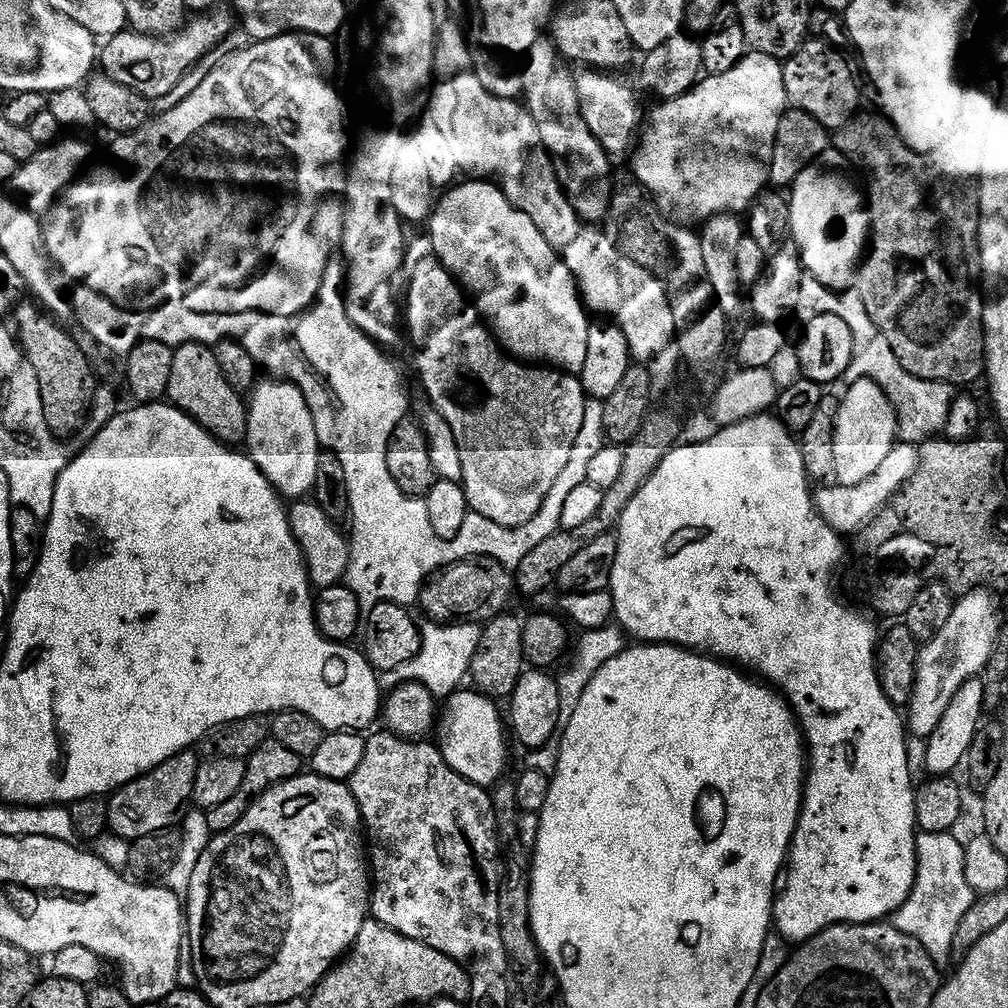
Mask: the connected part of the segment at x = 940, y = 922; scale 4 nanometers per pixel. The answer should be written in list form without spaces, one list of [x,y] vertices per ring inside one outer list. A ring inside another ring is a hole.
[[[920,832],[916,838],[916,881],[906,902],[894,914],[896,928],[919,942],[937,968],[947,969],[947,964],[954,960],[954,933],[966,910],[970,910],[973,899],[970,882],[966,882],[966,854],[962,840],[952,832]]]

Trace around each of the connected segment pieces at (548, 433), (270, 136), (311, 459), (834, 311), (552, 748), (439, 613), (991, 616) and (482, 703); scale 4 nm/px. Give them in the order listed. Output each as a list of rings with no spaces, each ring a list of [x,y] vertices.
[[[425,258],[415,261],[411,267],[412,277],[408,280],[408,336],[412,339],[413,350],[416,351],[416,372],[420,375],[420,384],[424,387],[429,402],[436,407],[437,414],[444,419],[443,427],[456,444],[462,466],[459,483],[464,489],[468,507],[475,515],[486,518],[503,528],[522,526],[526,522],[530,522],[534,518],[534,514],[538,514],[538,510],[542,508],[542,502],[546,500],[546,494],[550,494],[554,482],[558,482],[558,474],[562,474],[562,470],[566,470],[566,462],[570,462],[570,450],[574,450],[574,438],[578,438],[578,430],[582,428],[584,421],[586,407],[584,387],[580,385],[580,381],[575,375],[565,374],[559,370],[549,370],[544,366],[525,366],[505,355],[494,343],[489,329],[481,323],[477,313],[475,311],[468,312],[467,306],[464,305],[465,293],[456,283],[455,278],[440,265],[439,260]]]
[[[289,34],[287,36],[279,36],[278,38],[270,38],[259,42],[249,43],[249,48],[244,48],[241,52],[236,52],[233,56],[228,56],[184,101],[173,103],[168,113],[157,116],[151,122],[144,125],[136,132],[121,135],[112,144],[112,156],[116,161],[113,162],[112,168],[104,168],[101,172],[93,174],[89,180],[80,178],[75,181],[61,195],[60,199],[52,205],[47,213],[46,219],[42,224],[42,235],[44,237],[44,250],[48,254],[49,261],[57,269],[60,268],[72,280],[77,280],[80,284],[85,284],[92,292],[97,292],[100,296],[105,296],[112,304],[121,304],[124,308],[129,308],[132,314],[148,313],[153,310],[163,309],[165,306],[171,306],[173,309],[183,309],[185,312],[193,312],[196,316],[211,318],[213,316],[242,316],[245,314],[263,314],[265,316],[282,316],[285,318],[295,318],[304,312],[316,301],[316,295],[320,292],[320,283],[324,277],[324,271],[328,265],[328,261],[333,259],[334,249],[337,247],[338,241],[342,235],[342,204],[338,199],[338,181],[342,176],[341,161],[346,156],[346,133],[342,123],[342,96],[334,85],[328,81],[328,76],[324,73],[324,68],[320,65],[320,60],[316,57],[316,52],[308,44],[309,41],[300,34]]]
[[[262,380],[251,389],[246,400],[246,455],[281,497],[296,502],[307,497],[304,495],[307,492],[309,495],[316,487],[322,455],[320,439],[314,430],[314,418],[303,394],[293,384]]]
[[[805,278],[800,283],[799,300],[794,309],[795,319],[798,318],[799,323],[805,324],[814,318],[832,316],[850,326],[850,334],[854,338],[854,354],[848,367],[847,379],[852,382],[871,380],[888,395],[889,402],[896,409],[898,436],[903,443],[919,446],[925,440],[939,437],[946,426],[946,414],[950,414],[954,399],[953,385],[919,380],[910,375],[898,362],[894,350],[890,350],[890,342],[886,342],[878,326],[870,322],[870,314],[866,314],[859,295],[844,295],[848,294],[837,294],[833,289],[822,287],[816,280]]]
[[[607,624],[600,629],[585,631],[581,636],[582,638],[578,642],[578,650],[574,660],[556,680],[559,694],[557,731],[550,736],[550,741],[544,744],[544,747],[529,751],[526,754],[528,756],[524,760],[523,767],[527,771],[538,772],[549,778],[556,772],[558,754],[561,750],[562,732],[566,726],[570,724],[570,719],[573,718],[574,712],[578,708],[578,702],[581,701],[586,686],[589,685],[589,682],[593,680],[594,674],[596,674],[606,662],[624,652],[626,647],[625,633],[619,627],[612,624]]]
[[[453,562],[447,568],[437,572],[435,576],[429,576],[420,589],[418,608],[421,608],[428,615],[427,619],[429,621],[442,625],[453,622],[458,624],[480,624],[501,615],[507,609],[504,607],[507,606],[508,599],[512,596],[512,588],[514,592],[513,577],[499,567],[492,566],[488,567],[492,569],[488,569],[483,568],[483,566],[488,567],[480,562]]]
[[[987,590],[963,593],[953,603],[950,619],[946,626],[942,626],[938,638],[919,649],[916,685],[912,700],[906,705],[906,728],[913,737],[927,738],[934,734],[954,694],[958,694],[968,680],[977,679],[987,669],[990,658],[998,650],[996,639],[1000,636],[1000,612],[996,609],[996,600],[997,597]]]
[[[457,690],[447,697],[445,706],[438,716],[438,747],[444,760],[458,775],[471,784],[488,790],[501,779],[508,764],[508,744],[504,741],[506,724],[500,721],[500,712],[489,697],[475,691]]]

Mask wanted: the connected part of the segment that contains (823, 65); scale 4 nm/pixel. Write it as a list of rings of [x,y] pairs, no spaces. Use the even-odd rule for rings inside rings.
[[[815,38],[809,39],[790,59],[783,61],[784,85],[789,105],[814,118],[826,130],[839,130],[857,115],[860,88],[852,77],[852,68],[831,48]]]

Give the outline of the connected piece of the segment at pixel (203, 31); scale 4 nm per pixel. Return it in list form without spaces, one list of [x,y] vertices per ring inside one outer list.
[[[213,10],[189,19],[179,32],[170,36],[155,38],[140,36],[138,33],[125,30],[111,37],[108,44],[99,49],[98,68],[103,75],[109,77],[118,87],[125,87],[143,100],[149,102],[163,95],[173,95],[175,88],[184,80],[188,68],[192,68],[207,52],[212,52],[234,28],[234,16],[231,11]]]

